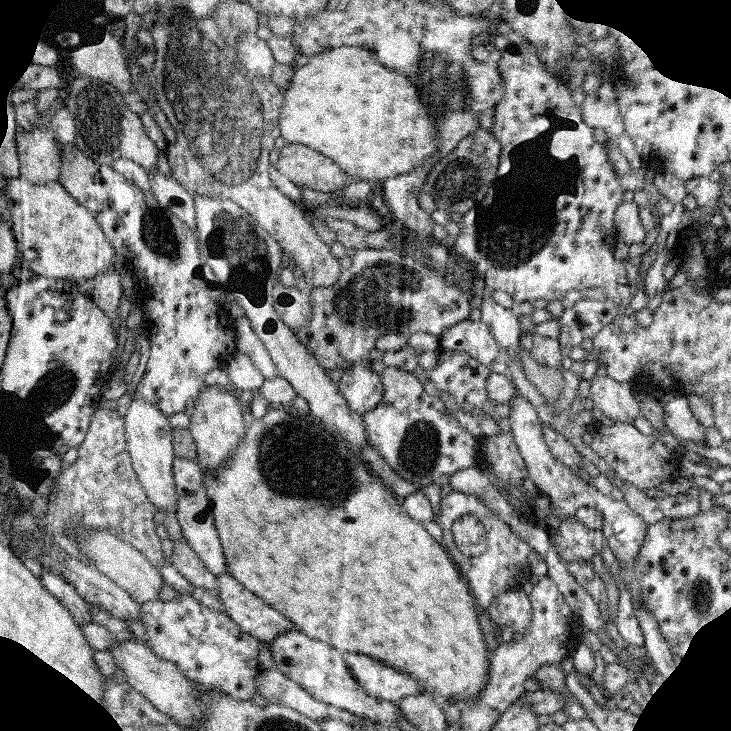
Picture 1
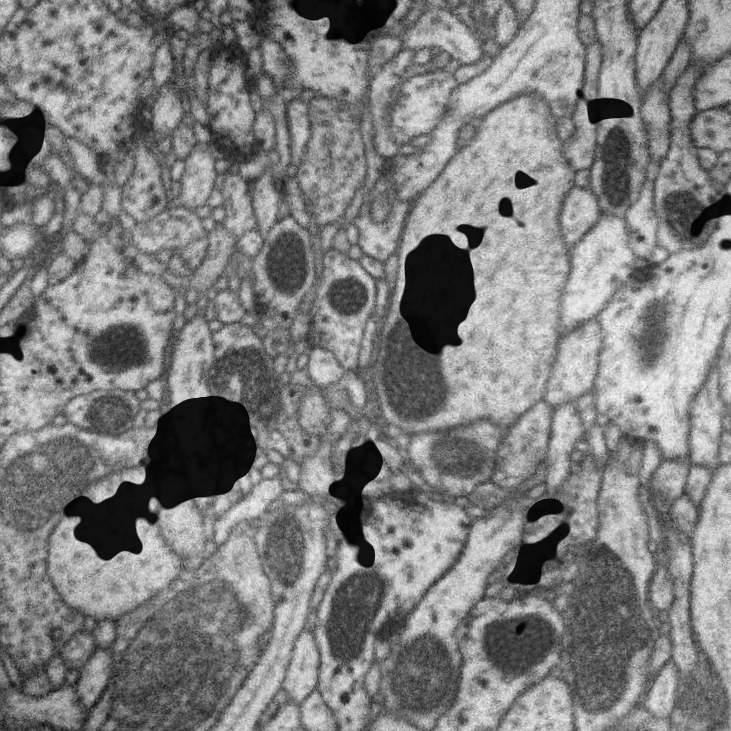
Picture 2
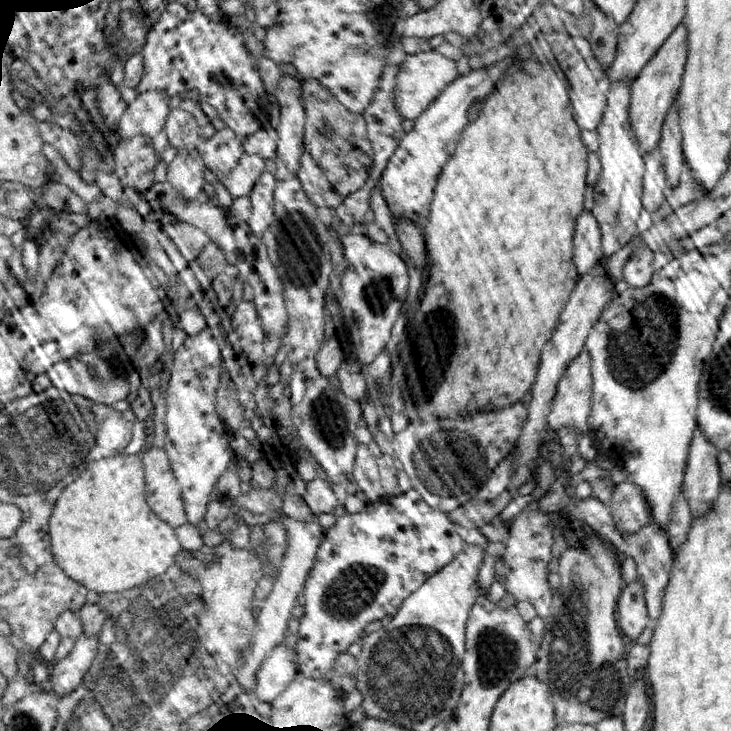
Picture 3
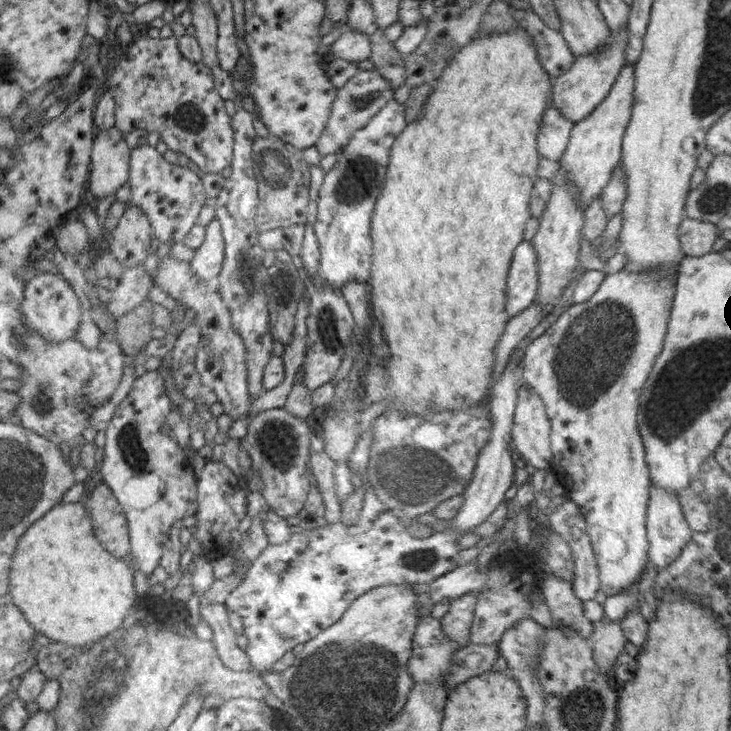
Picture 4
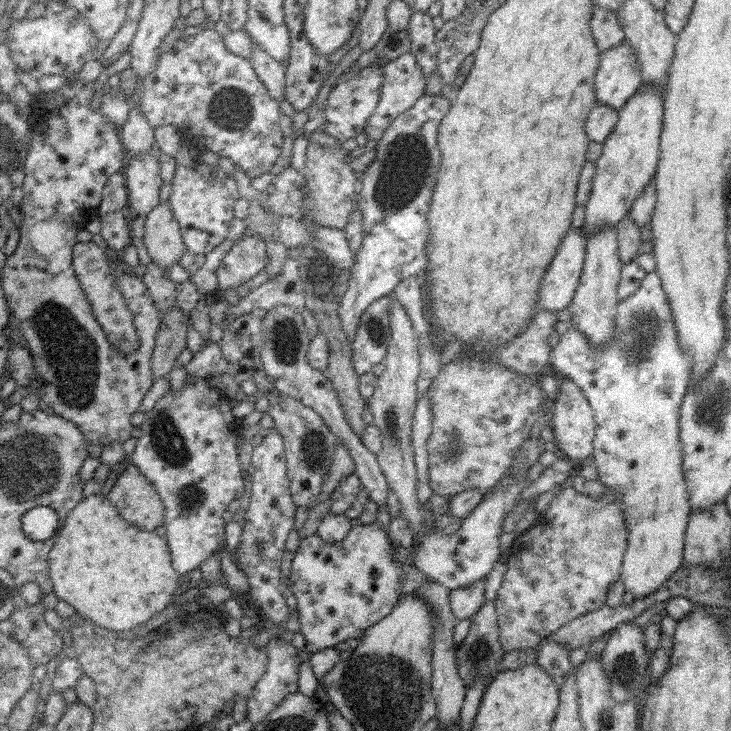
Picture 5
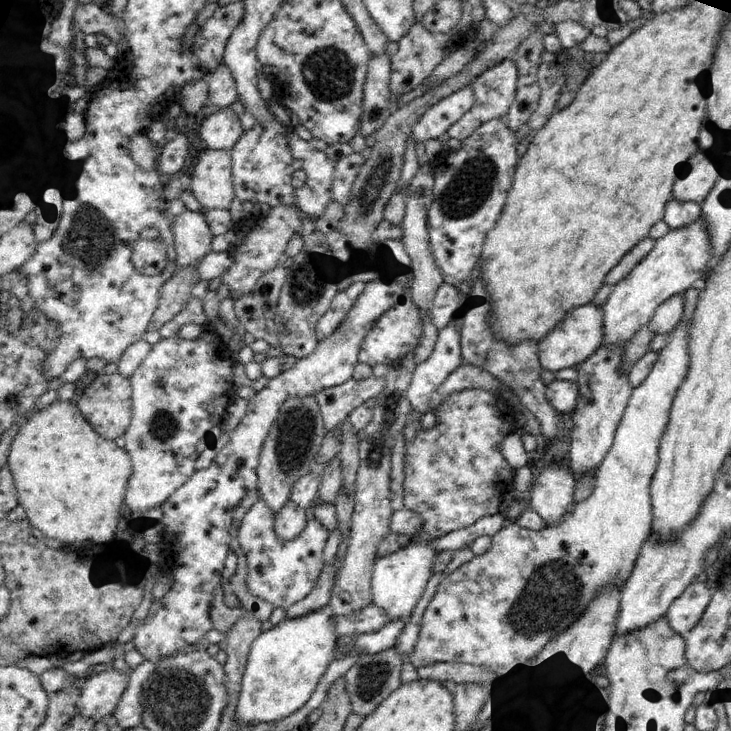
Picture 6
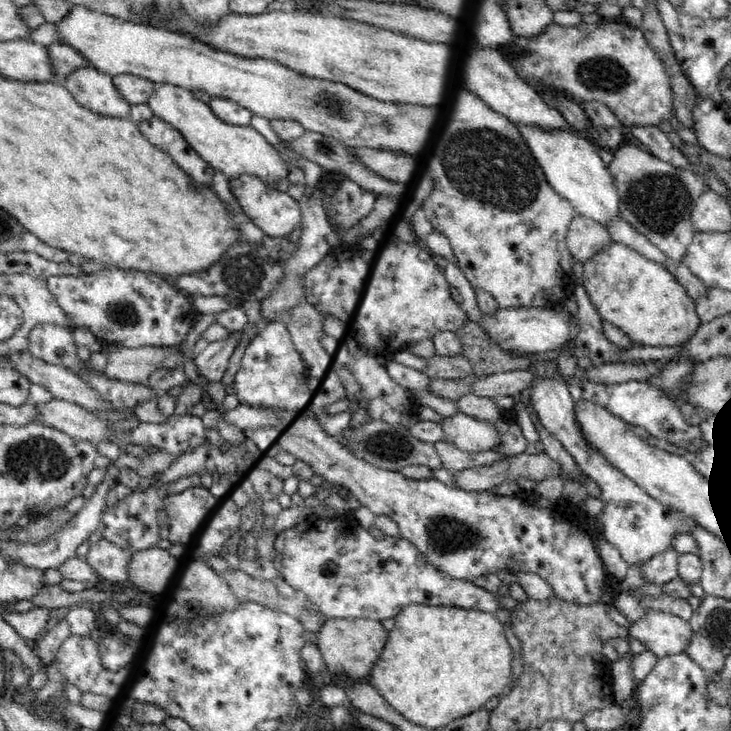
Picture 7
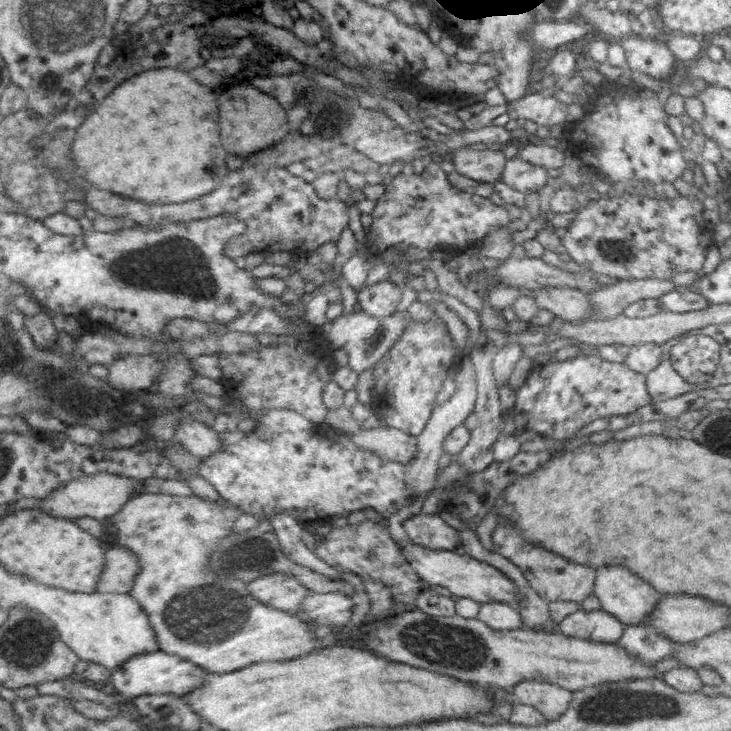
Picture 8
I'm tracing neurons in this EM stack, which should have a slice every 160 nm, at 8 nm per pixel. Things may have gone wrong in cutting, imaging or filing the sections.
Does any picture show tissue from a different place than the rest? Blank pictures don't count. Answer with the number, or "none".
none

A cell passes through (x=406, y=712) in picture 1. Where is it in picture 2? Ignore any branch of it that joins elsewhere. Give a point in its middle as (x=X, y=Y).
(x=580, y=149)

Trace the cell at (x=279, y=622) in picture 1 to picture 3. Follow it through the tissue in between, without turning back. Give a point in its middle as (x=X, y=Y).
(x=573, y=407)

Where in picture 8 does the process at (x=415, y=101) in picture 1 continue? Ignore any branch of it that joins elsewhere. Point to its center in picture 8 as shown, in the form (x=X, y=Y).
(x=151, y=143)

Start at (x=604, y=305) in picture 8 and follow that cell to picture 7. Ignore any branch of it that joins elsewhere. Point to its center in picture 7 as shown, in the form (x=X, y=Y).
(x=2, y=411)

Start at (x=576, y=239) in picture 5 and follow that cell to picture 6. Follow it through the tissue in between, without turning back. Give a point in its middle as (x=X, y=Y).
(x=581, y=334)

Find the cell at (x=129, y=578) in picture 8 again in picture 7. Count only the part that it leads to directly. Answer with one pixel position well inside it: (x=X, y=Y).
(x=586, y=235)

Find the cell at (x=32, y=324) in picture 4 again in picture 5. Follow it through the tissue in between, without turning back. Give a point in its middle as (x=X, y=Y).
(x=113, y=311)

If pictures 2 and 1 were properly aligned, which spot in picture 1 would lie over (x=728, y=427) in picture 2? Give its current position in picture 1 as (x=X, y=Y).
(x=98, y=675)

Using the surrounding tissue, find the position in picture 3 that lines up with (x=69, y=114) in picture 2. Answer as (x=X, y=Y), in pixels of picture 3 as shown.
(x=65, y=87)

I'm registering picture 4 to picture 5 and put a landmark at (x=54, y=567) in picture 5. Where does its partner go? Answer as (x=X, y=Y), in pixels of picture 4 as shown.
(x=18, y=588)

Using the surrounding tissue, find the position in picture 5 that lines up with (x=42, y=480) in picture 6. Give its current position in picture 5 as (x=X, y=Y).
(x=92, y=587)

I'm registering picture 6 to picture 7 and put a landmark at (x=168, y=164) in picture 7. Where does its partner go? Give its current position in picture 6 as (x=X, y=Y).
(x=609, y=254)

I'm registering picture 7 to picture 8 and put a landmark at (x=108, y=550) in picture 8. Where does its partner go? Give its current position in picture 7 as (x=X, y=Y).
(x=568, y=270)

